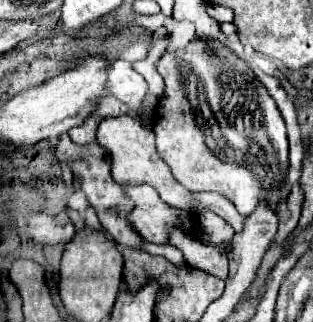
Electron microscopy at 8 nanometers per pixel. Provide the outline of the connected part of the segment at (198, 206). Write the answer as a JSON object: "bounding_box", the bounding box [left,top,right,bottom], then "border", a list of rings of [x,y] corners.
{"bounding_box":[98,114,244,232],"border":[[[124,114],[124,116],[114,116],[114,118],[112,116],[102,118],[100,126],[98,126],[98,144],[104,146],[112,156],[112,178],[116,178],[118,184],[124,184],[124,186],[150,184],[168,206],[186,210],[186,212],[212,210],[218,216],[222,216],[234,228],[234,232],[242,230],[244,216],[238,214],[238,210],[234,208],[232,202],[228,202],[228,198],[214,194],[214,192],[190,192],[180,182],[176,182],[176,178],[172,178],[172,172],[162,162],[162,158],[156,154],[154,132],[142,128],[134,116]]]}

